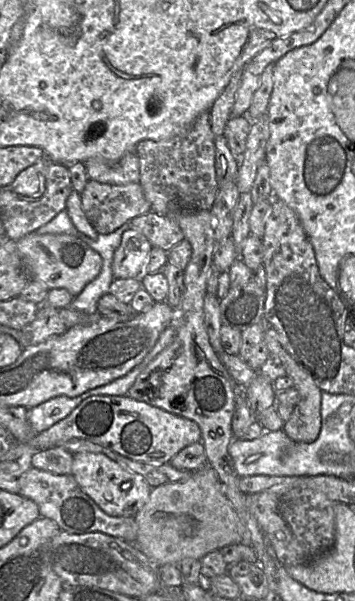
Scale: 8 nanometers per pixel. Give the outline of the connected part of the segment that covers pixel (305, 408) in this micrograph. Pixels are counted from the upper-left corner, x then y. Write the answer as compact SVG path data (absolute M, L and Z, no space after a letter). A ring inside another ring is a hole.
M284 348L282 357L273 357L272 355L270 355L270 357L280 361L286 371L286 376L291 378L293 388L295 388L299 394L299 400L297 404L294 405L290 418L284 422L282 429L287 436L295 442L311 443L318 437L321 429L320 407L322 390L320 390L313 379L293 361Z

